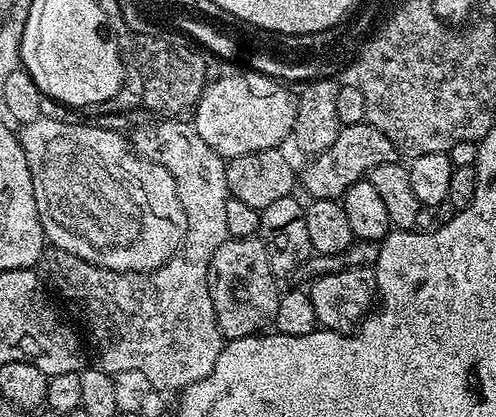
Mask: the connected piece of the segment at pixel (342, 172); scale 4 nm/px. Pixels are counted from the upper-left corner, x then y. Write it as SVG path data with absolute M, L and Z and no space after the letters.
M367 122L362 124L345 124L341 127L338 138L330 142L326 150L315 153L312 160L298 176L298 184L309 192L312 200L340 200L344 191L354 182L365 179L374 166L382 166L386 162L397 162L398 153L394 142Z

